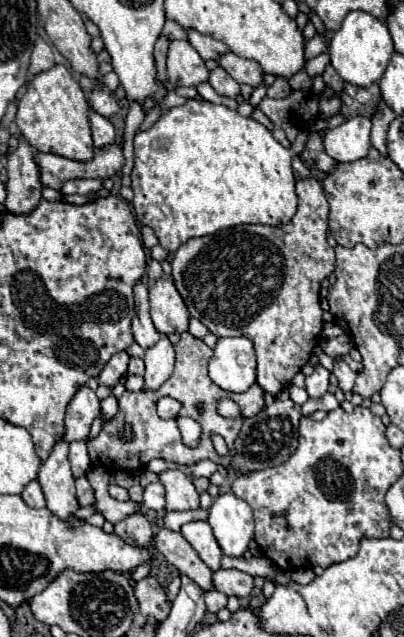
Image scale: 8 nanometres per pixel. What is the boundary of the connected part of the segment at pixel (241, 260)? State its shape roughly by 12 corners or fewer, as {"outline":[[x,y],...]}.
{"outline":[[329,204],[187,240],[173,282],[277,396],[323,328]]}

